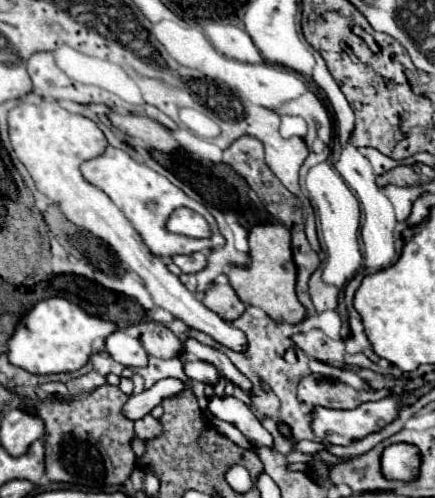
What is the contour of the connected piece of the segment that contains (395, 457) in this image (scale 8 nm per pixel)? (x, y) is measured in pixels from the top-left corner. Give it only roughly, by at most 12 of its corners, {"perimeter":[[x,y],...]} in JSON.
{"perimeter":[[413,445],[383,451],[387,479],[409,481],[417,475],[419,451]]}

